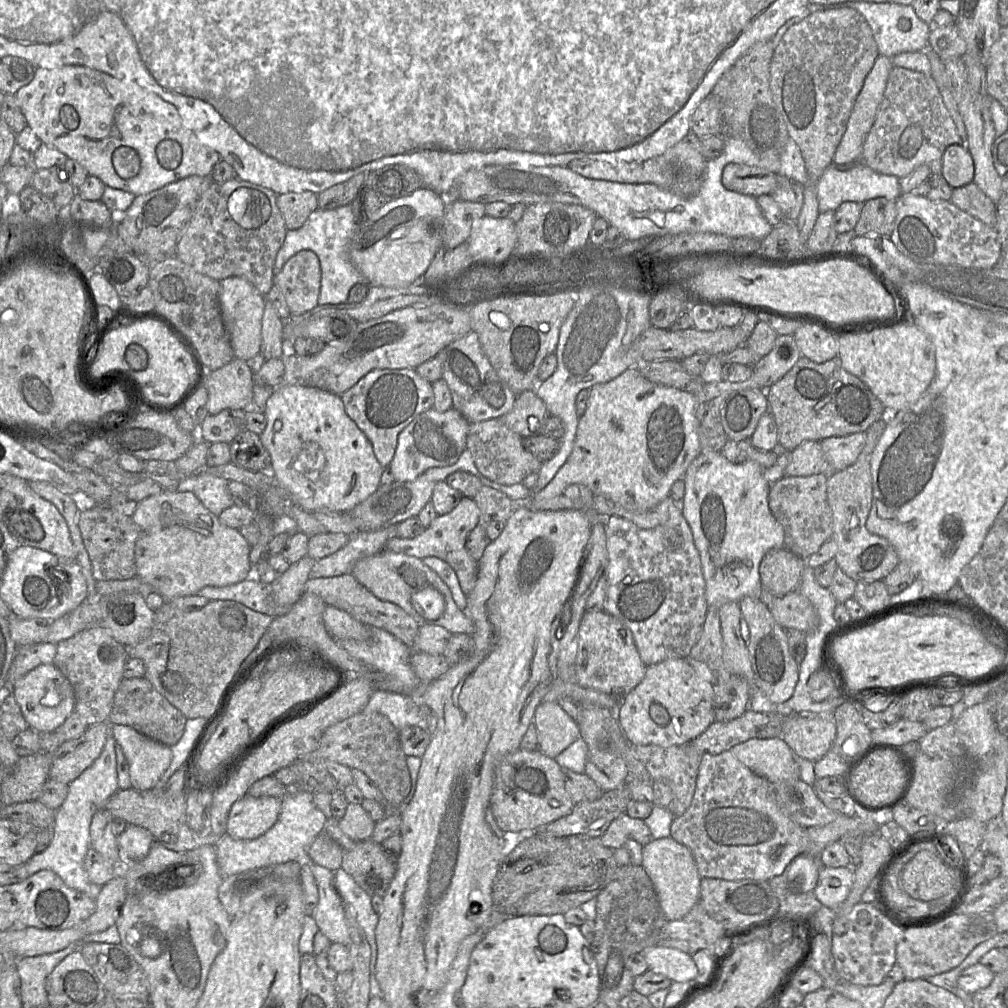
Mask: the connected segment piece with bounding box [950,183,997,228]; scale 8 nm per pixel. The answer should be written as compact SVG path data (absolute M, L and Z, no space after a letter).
M976 184L953 188L950 201L962 211L996 228L996 204Z

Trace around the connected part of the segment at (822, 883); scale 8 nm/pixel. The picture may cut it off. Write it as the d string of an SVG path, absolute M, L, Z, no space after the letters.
M821 867L815 896L820 903L836 911L847 899L854 883L854 871L848 867Z

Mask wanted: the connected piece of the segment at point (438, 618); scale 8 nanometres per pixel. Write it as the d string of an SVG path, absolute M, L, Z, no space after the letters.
M383 550L358 560L351 573L377 598L401 607L417 621L419 627L433 624L444 627L452 634L470 635L475 630L472 619L458 608L448 586L420 558Z

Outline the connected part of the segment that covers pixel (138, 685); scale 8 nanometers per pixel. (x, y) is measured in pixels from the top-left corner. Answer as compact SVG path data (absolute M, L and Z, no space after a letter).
M124 678L114 694L108 722L131 727L143 736L171 747L182 737L186 717L158 693L146 678Z

